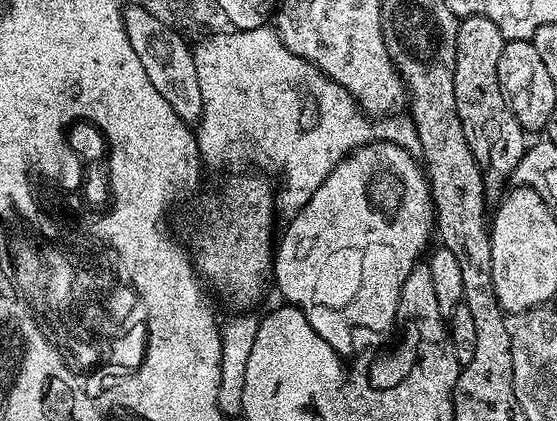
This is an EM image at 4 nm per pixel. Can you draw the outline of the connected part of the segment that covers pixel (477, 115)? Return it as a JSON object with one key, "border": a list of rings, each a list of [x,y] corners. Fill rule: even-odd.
{"border":[[[466,16],[460,20],[454,66],[454,102],[458,122],[462,122],[462,134],[466,134],[466,146],[470,146],[470,154],[474,154],[484,176],[484,195],[492,202],[501,199],[526,151],[525,130],[508,105],[498,78],[498,58],[502,58],[505,43],[502,30],[498,30],[490,18]]]}

